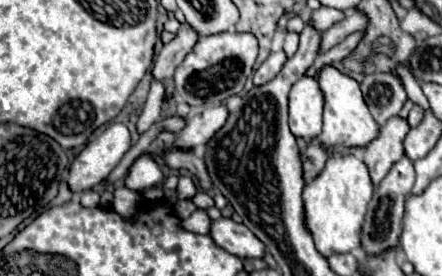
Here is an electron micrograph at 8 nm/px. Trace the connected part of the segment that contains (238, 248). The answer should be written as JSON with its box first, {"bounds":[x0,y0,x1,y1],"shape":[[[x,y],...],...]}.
{"bounds":[209,218,267,260],"shape":[[[231,218],[213,220],[209,234],[213,236],[217,246],[233,256],[239,256],[241,260],[263,258],[267,252],[265,244],[245,224],[237,224]]]}

